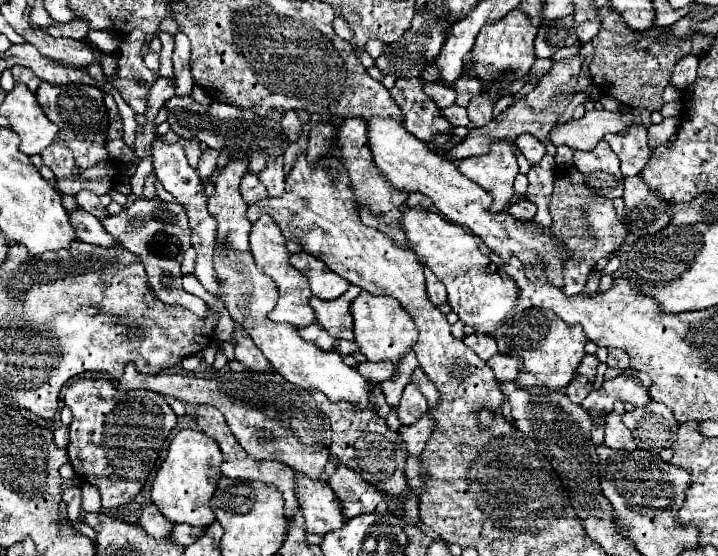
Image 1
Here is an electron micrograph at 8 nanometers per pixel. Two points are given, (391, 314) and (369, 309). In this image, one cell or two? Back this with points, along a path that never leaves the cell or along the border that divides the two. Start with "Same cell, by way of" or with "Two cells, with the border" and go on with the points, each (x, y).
Same cell, by way of (380, 316)

